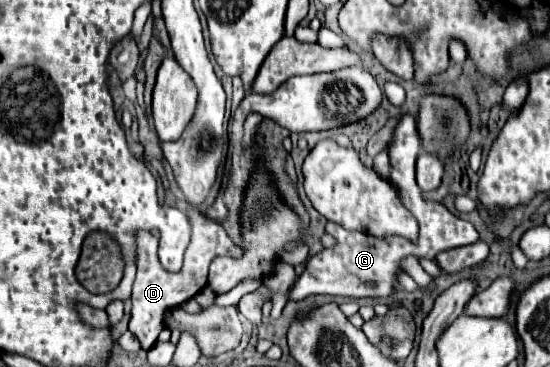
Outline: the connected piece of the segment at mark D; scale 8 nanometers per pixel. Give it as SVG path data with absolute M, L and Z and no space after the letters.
M191 212L191 226L193 226L193 234L191 234L191 242L185 250L185 262L183 268L179 270L179 274L169 274L158 257L159 240L147 231L140 231L140 240L143 240L143 252L141 258L137 258L137 276L133 282L133 310L131 310L131 320L129 320L129 330L139 338L141 348L149 350L155 342L159 332L165 328L165 312L187 302L189 298L193 298L205 284L207 284L207 270L209 264L215 256L233 256L239 258L243 254L243 250L231 242L231 238L225 234L223 226L217 224L215 220L205 218L201 212Z

